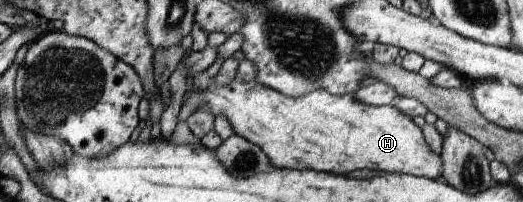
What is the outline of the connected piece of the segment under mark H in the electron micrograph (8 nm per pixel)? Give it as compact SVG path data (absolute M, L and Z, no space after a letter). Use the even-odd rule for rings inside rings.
M233 80L225 86L214 82L207 90L193 89L191 95L184 96L178 119L186 119L194 115L199 108L207 108L212 116L223 115L231 123L235 134L240 135L258 145L269 158L273 167L290 170L315 170L347 175L359 170L373 170L378 173L409 174L425 176L434 180L442 179L442 155L435 153L426 141L422 128L412 118L403 113L395 104L391 106L368 106L357 101L352 94L338 96L327 90L318 89L298 98L290 98L277 90L257 83Z

